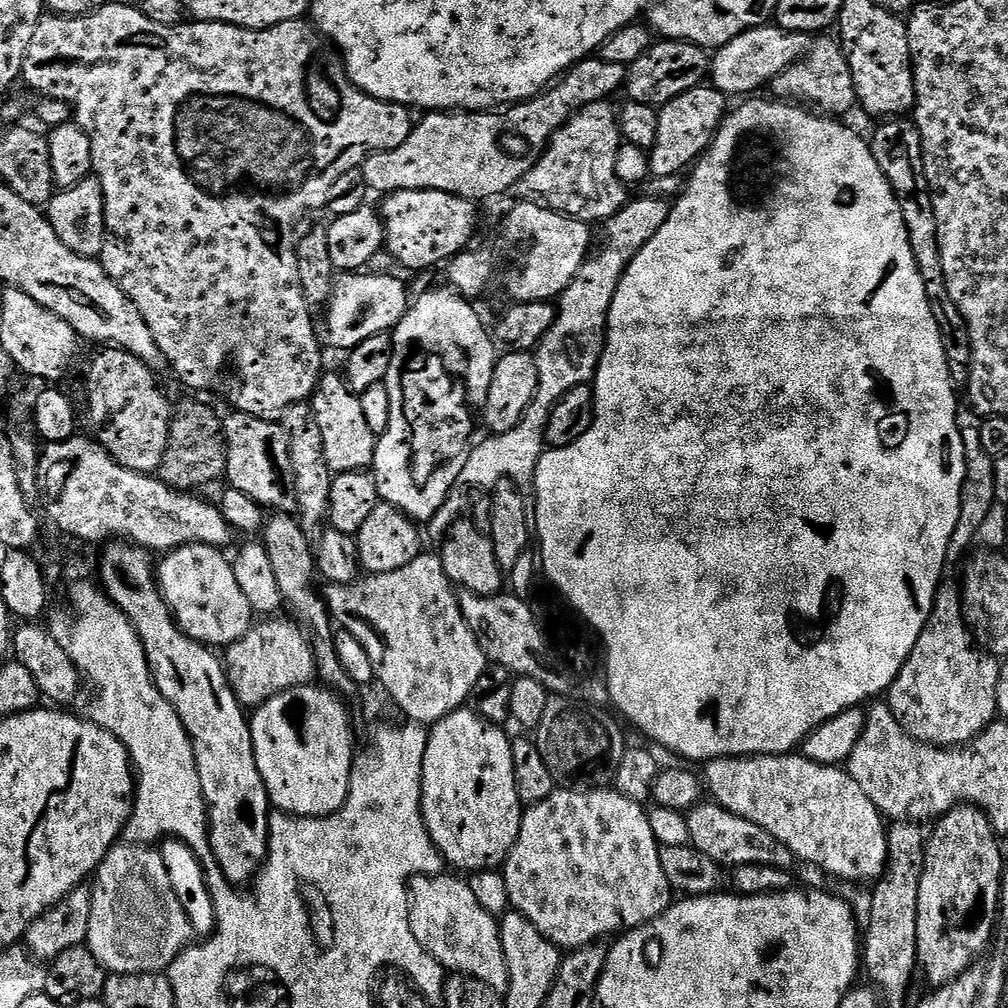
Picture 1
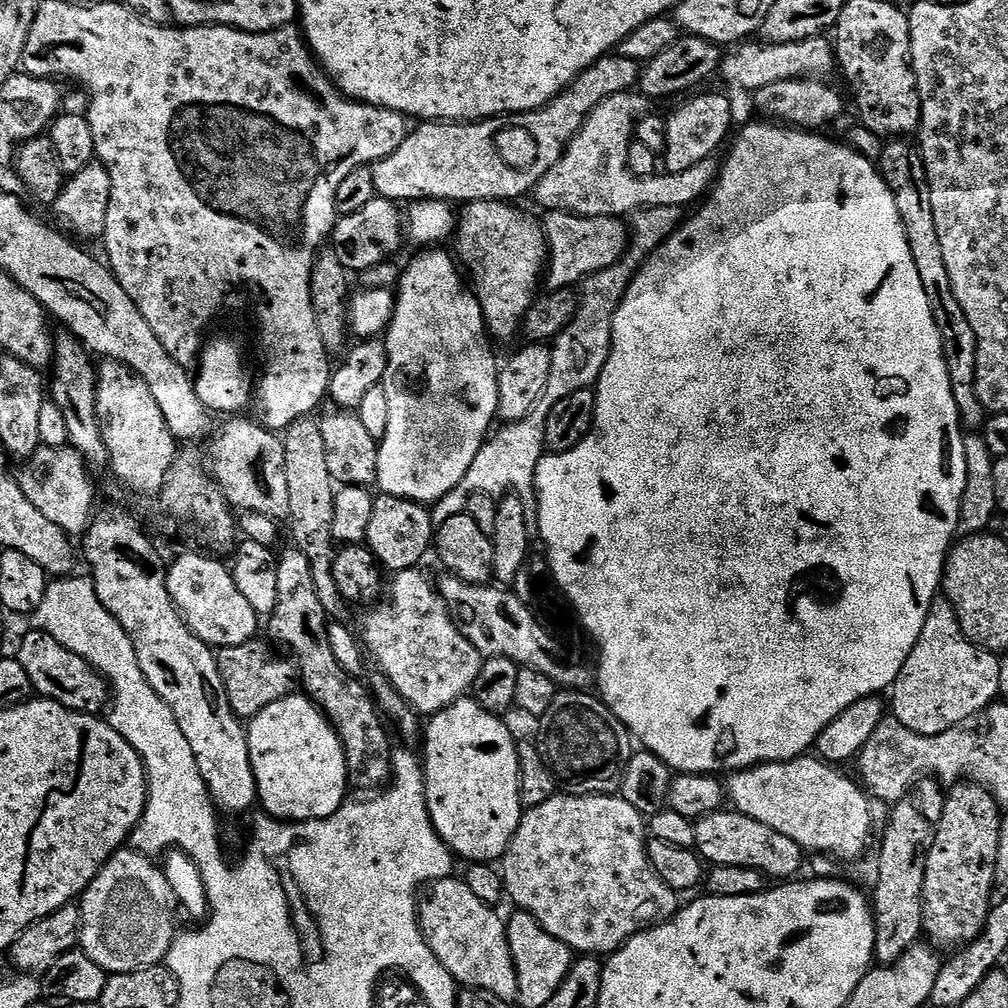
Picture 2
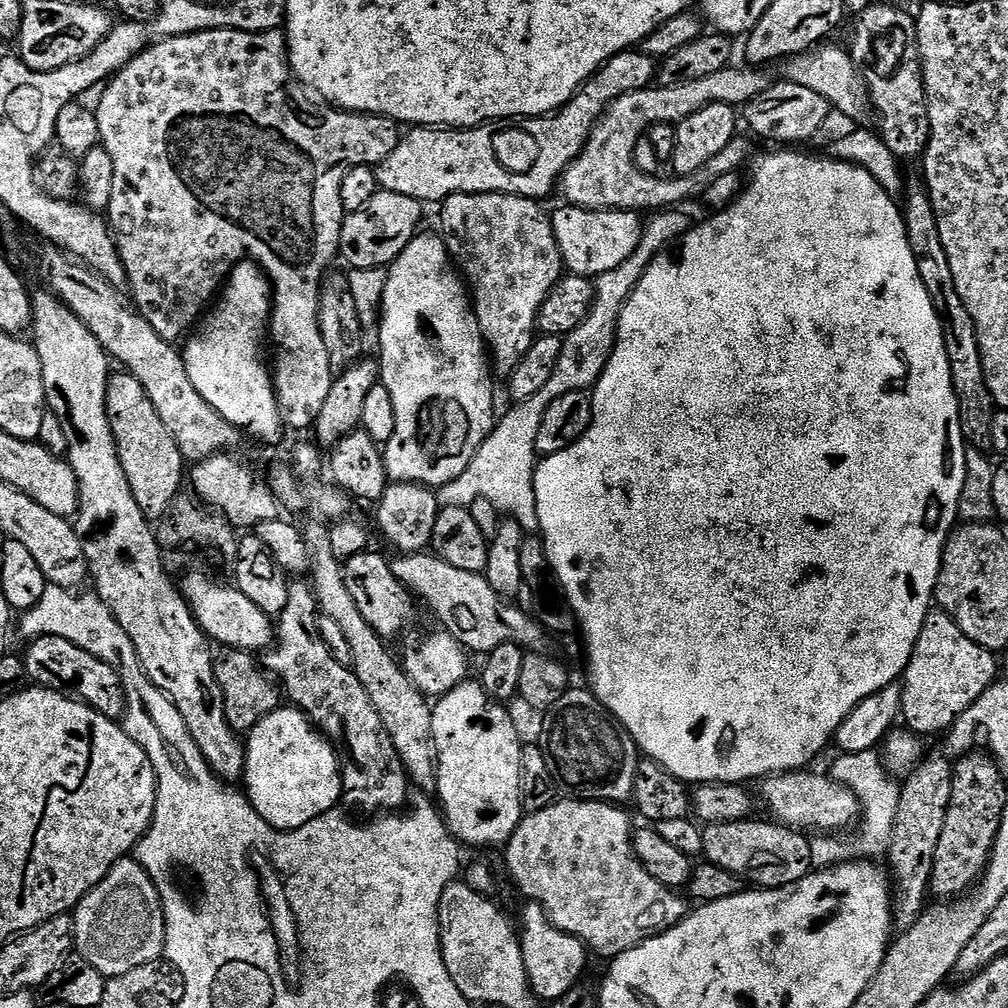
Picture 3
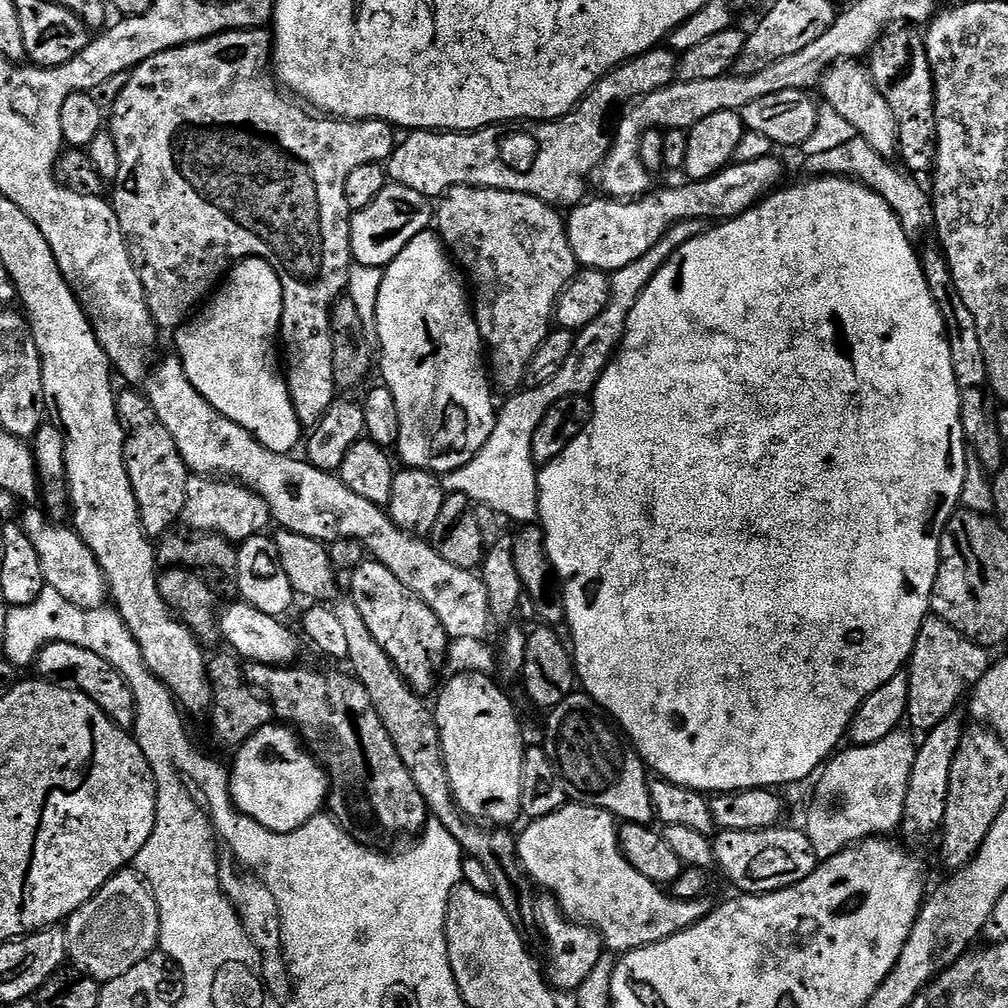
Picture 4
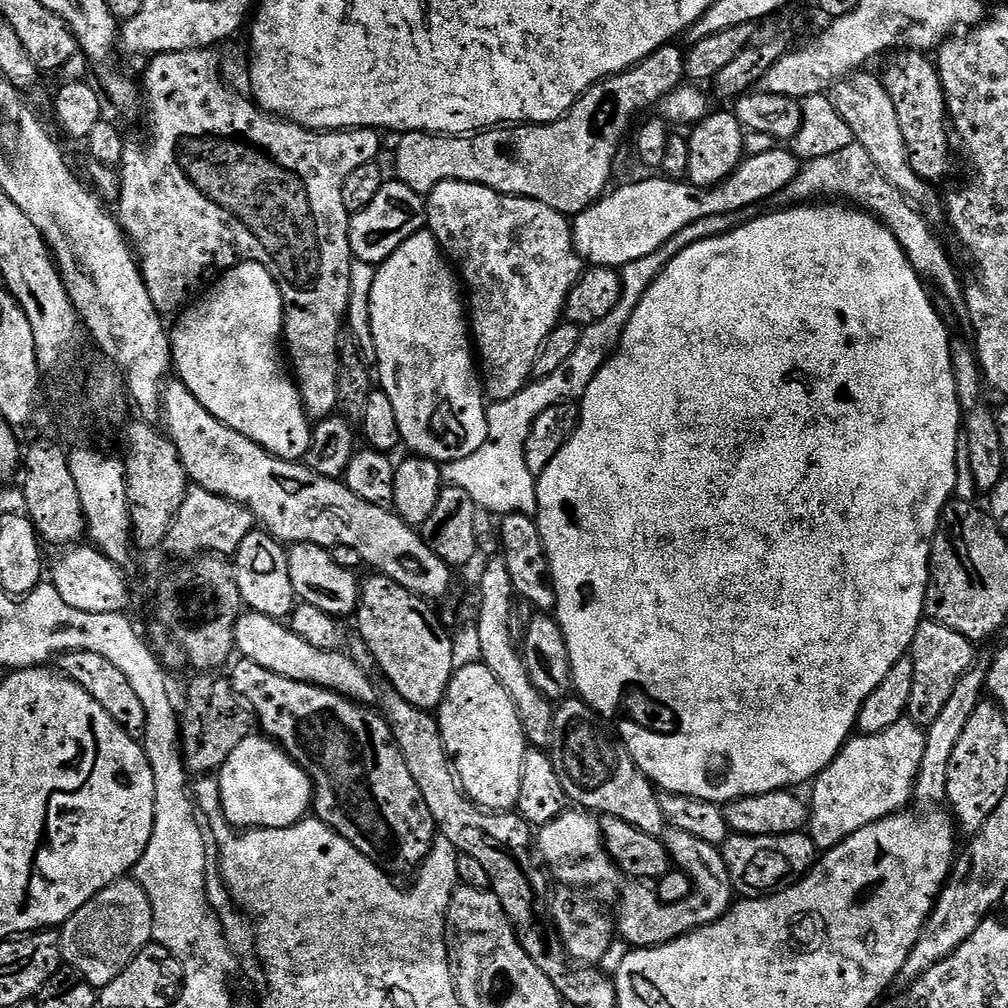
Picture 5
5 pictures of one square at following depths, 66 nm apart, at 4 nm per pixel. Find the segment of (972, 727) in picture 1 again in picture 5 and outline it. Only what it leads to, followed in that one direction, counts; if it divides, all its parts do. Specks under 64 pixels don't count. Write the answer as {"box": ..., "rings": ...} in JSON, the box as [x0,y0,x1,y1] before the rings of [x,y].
{"box":[907,619,977,726],"rings":[[[923,619],[914,634],[914,642],[910,649],[910,659],[914,666],[914,690],[910,690],[907,719],[915,724],[927,726],[942,714],[942,706],[954,694],[954,686],[971,670],[977,659],[973,641],[962,634],[942,626],[930,619]]]}

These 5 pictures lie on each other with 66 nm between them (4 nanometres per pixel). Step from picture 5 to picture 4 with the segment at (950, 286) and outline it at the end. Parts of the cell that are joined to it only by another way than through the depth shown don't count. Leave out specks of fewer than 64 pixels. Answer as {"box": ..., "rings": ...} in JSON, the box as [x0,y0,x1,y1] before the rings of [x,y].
{"box":[803,137,935,236],"rings":[[[856,137],[827,153],[807,156],[803,162],[809,177],[847,176],[848,179],[866,185],[894,210],[895,216],[899,218],[901,226],[909,236],[931,231],[935,227],[931,197],[925,187],[923,190],[913,181],[915,179],[911,175],[902,171],[889,157],[878,154],[865,139]]]}

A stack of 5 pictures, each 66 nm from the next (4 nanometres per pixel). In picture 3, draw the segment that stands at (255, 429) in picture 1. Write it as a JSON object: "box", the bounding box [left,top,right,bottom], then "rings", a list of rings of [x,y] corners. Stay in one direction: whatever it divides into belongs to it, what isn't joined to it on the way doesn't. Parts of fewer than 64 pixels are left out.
{"box":[190,454,282,530],"rings":[[[229,454],[211,456],[205,460],[197,460],[190,468],[190,488],[203,503],[216,511],[237,530],[255,530],[262,522],[270,522],[281,515],[282,509],[276,503],[272,485],[264,480],[252,468],[247,468],[240,460]]]}

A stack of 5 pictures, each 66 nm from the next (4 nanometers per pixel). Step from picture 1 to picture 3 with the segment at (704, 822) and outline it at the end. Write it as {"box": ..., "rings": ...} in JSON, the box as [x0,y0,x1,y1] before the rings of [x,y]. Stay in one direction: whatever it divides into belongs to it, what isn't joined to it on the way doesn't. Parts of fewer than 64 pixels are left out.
{"box":[703,819,813,890],"rings":[[[756,819],[707,825],[703,829],[703,859],[714,866],[722,866],[722,870],[730,870],[730,874],[760,890],[781,888],[806,878],[813,871],[810,858],[811,839],[803,831],[771,819]]]}

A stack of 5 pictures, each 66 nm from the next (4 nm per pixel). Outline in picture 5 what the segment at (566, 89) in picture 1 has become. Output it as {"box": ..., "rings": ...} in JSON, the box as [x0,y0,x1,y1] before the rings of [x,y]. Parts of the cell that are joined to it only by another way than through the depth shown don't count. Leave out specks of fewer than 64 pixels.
{"box":[395,47,686,218],"rings":[[[676,47],[659,48],[657,52],[650,54],[647,60],[636,64],[627,72],[619,72],[616,76],[609,76],[607,80],[600,81],[589,88],[561,120],[556,120],[552,124],[501,126],[466,136],[405,132],[399,137],[400,145],[396,148],[395,179],[410,186],[410,190],[421,194],[432,192],[434,186],[447,180],[481,184],[493,188],[503,196],[521,196],[537,200],[554,210],[563,212],[569,218],[575,217],[586,211],[609,191],[608,183],[612,180],[612,171],[616,168],[620,147],[627,140],[629,143],[634,125],[645,115],[643,112],[647,108],[655,109],[660,101],[685,83],[686,52],[683,47],[680,47],[681,49]]]}

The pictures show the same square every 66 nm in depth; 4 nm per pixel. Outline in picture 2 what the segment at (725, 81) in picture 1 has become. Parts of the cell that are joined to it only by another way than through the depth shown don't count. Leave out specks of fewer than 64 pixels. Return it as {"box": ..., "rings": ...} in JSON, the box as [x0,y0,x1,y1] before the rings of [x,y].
{"box":[722,36,837,94],"rings":[[[815,36],[802,42],[769,44],[744,42],[723,57],[722,76],[736,88],[745,88],[748,94],[755,94],[760,88],[770,86],[779,80],[802,80],[805,78],[824,78],[831,68],[837,67],[836,54],[831,43],[824,36]]]}

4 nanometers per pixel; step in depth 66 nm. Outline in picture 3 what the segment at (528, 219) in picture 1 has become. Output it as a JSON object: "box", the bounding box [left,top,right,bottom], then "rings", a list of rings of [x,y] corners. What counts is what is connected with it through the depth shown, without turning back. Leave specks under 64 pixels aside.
{"box":[551,206,644,278],"rings":[[[563,206],[551,213],[554,238],[560,247],[560,257],[565,269],[574,276],[595,278],[622,266],[638,248],[644,233],[641,217],[635,212],[607,212]]]}

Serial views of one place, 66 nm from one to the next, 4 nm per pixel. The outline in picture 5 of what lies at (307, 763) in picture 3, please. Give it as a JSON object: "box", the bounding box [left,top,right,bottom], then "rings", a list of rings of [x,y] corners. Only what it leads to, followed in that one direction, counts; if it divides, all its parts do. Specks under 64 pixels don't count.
{"box":[218,734,312,830],"rings":[[[263,734],[247,736],[218,769],[224,816],[237,830],[285,828],[305,819],[312,808],[312,780]]]}

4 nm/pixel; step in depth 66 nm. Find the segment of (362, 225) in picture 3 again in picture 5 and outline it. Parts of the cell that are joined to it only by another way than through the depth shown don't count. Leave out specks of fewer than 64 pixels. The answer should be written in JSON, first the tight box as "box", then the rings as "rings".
{"box":[348,179,428,266],"rings":[[[389,179],[382,186],[382,190],[378,190],[374,202],[370,202],[370,206],[355,213],[348,221],[352,255],[356,260],[379,266],[386,258],[390,258],[390,254],[394,254],[394,250],[398,250],[398,246],[402,246],[402,242],[425,231],[427,223],[428,206],[425,197],[410,190],[410,186],[400,180]]]}

